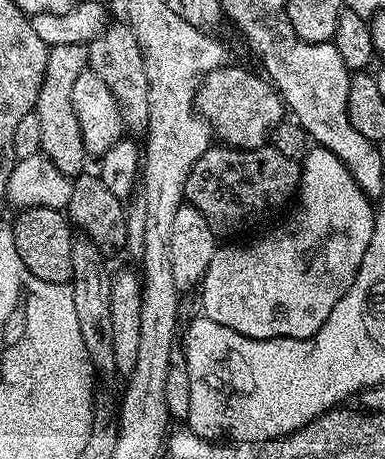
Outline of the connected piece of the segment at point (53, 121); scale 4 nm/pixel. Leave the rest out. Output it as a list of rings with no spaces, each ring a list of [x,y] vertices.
[[[85,44],[58,45],[48,49],[46,77],[42,77],[42,89],[34,108],[38,125],[42,129],[41,152],[64,175],[75,177],[85,170],[86,152],[78,119],[74,117],[74,101],[70,101],[78,76],[88,70],[88,48]]]

